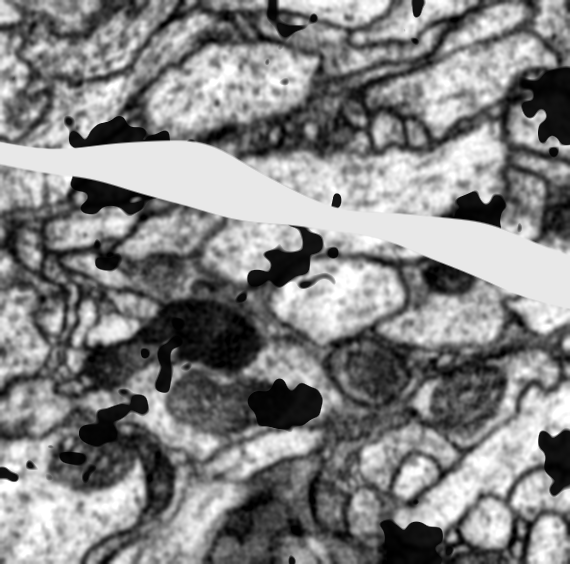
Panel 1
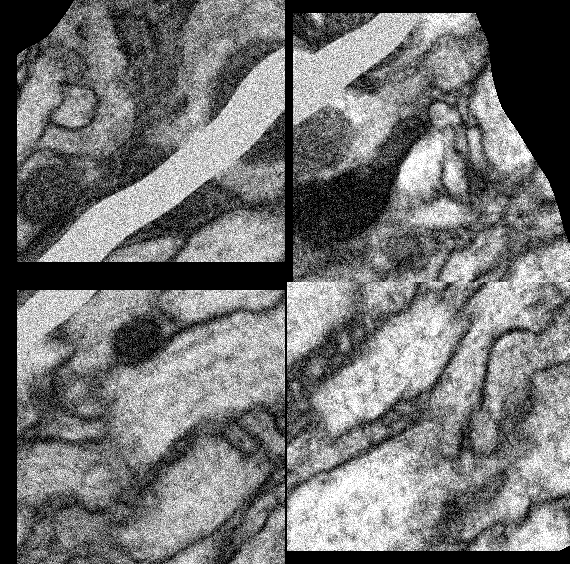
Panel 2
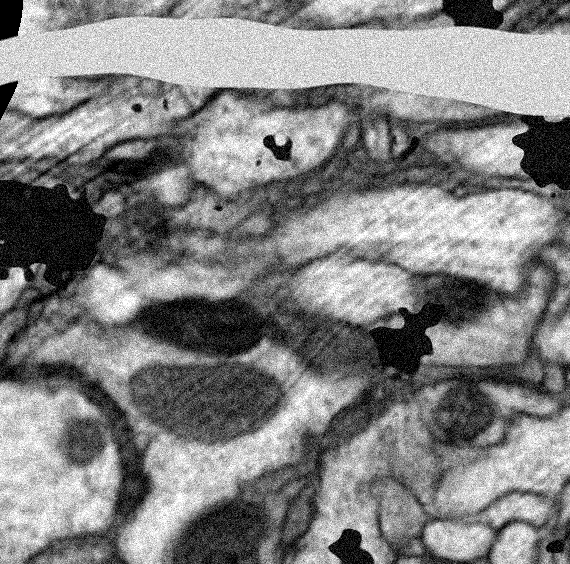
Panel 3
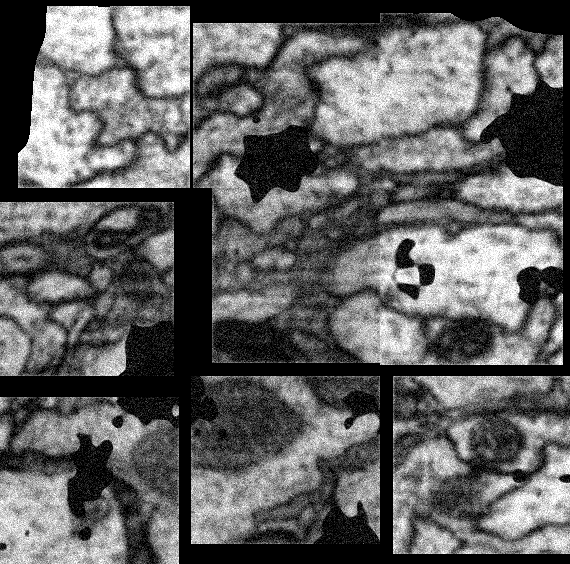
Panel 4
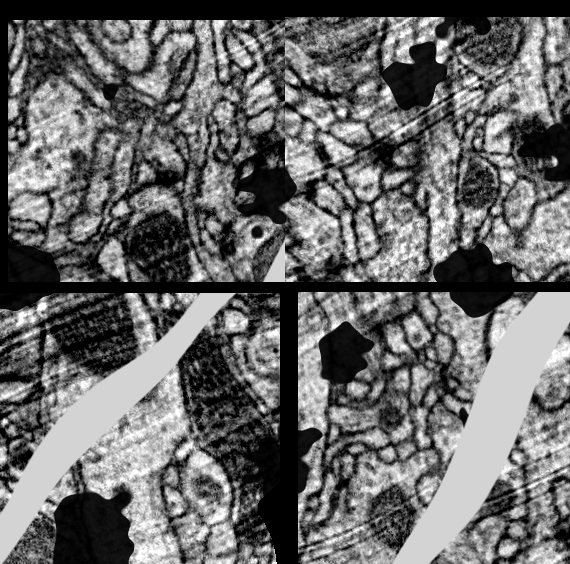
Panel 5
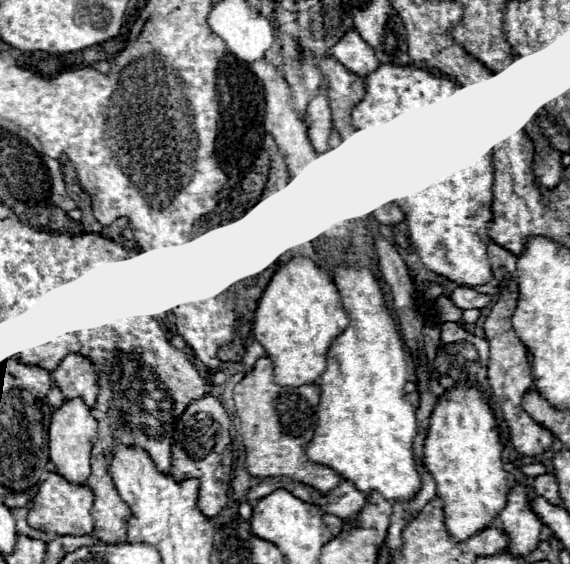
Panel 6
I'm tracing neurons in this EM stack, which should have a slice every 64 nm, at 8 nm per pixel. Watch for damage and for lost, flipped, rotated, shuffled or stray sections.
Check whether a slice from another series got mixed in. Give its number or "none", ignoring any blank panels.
5

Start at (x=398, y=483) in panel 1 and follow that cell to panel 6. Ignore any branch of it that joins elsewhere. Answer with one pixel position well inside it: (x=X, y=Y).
(x=76, y=376)

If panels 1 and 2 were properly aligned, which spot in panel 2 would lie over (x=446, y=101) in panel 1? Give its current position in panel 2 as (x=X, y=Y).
(x=213, y=466)

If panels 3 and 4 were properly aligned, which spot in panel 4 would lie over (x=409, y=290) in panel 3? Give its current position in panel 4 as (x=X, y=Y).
(x=409, y=338)

